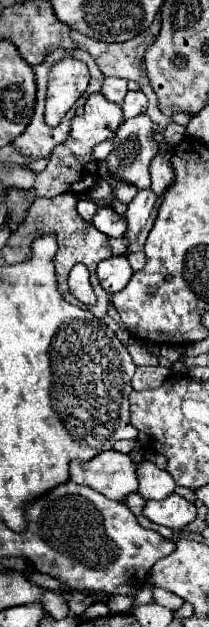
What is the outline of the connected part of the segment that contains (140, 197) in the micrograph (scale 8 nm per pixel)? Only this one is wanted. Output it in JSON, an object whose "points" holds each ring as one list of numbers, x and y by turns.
{"points":[[139,190,137,196,131,200,129,208,127,208,127,222,129,222,129,230,125,234,127,242,133,242,139,234,139,230,145,226,149,212,153,210,157,196,153,194,153,190]]}

